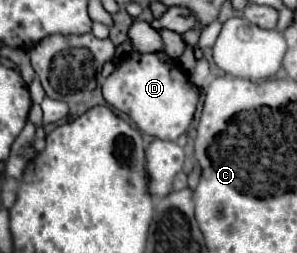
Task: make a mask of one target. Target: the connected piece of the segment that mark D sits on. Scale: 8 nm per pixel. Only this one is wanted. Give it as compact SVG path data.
M129 53L115 71L103 81L103 97L107 103L131 117L139 131L167 141L177 141L193 121L199 93L189 75L177 67L165 53Z

